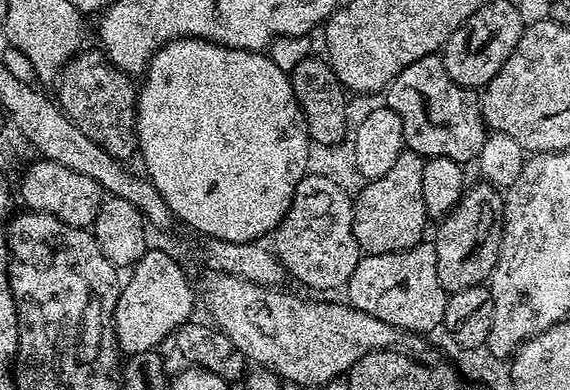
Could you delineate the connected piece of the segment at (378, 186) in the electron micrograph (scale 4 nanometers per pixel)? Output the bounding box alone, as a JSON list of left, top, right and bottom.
[354,149,428,255]

